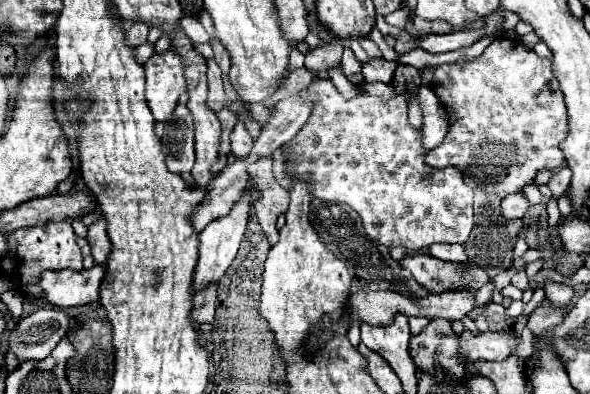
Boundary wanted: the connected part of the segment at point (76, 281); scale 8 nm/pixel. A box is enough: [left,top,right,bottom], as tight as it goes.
[39,266,103,308]

